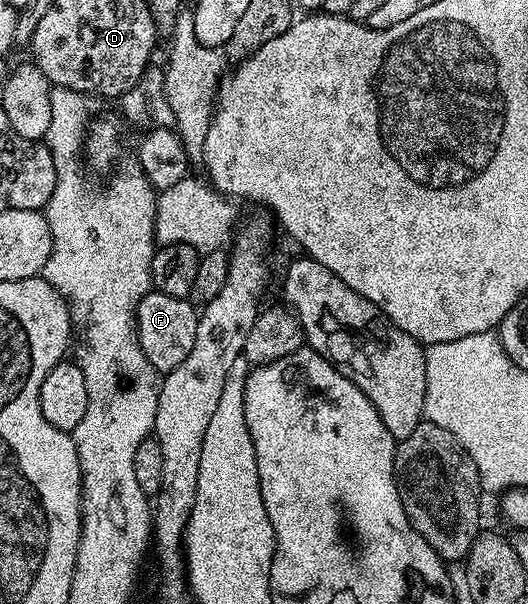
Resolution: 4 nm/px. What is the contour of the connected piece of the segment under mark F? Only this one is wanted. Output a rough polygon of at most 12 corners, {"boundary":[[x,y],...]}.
{"boundary":[[157,289],[136,305],[136,339],[157,375],[190,356],[197,307]]}

